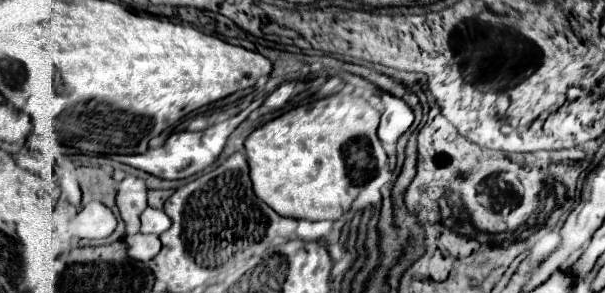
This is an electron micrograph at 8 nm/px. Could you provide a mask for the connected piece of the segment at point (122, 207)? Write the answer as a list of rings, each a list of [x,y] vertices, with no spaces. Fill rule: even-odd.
[[[127,175],[121,183],[117,183],[115,195],[117,209],[121,219],[125,221],[127,235],[139,233],[139,215],[147,207],[147,185],[143,179],[135,175]]]

